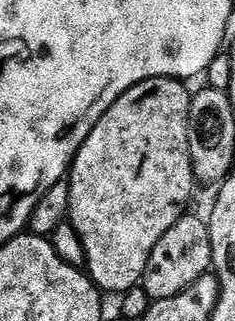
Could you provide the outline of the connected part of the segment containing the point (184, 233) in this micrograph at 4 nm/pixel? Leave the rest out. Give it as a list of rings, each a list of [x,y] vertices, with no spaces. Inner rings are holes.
[[[184,214],[183,218],[177,221],[177,225],[173,225],[173,229],[169,229],[169,233],[165,233],[165,237],[161,237],[161,241],[153,249],[147,274],[141,280],[142,290],[147,290],[148,300],[177,297],[212,270],[210,229],[203,219],[201,221],[191,214]]]

